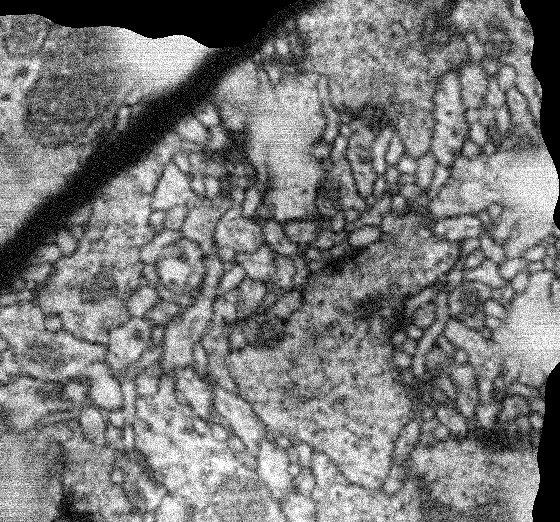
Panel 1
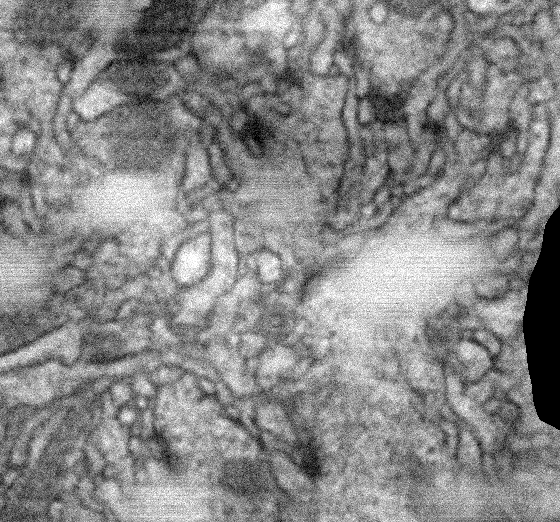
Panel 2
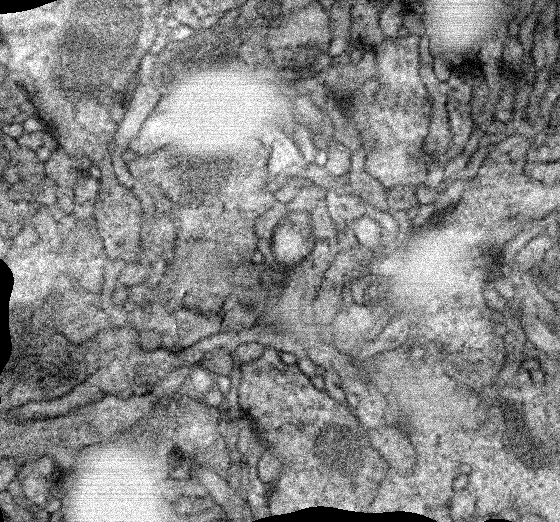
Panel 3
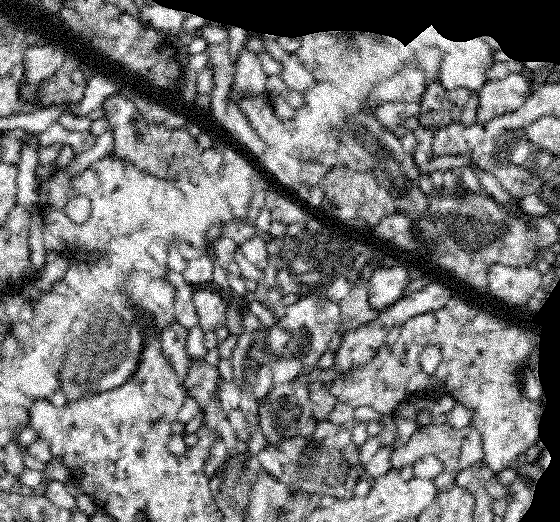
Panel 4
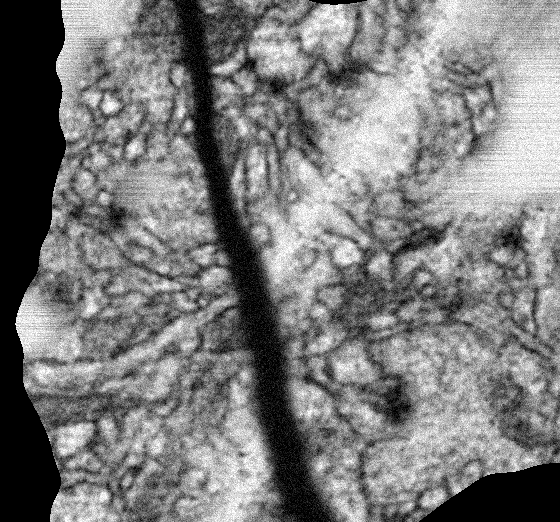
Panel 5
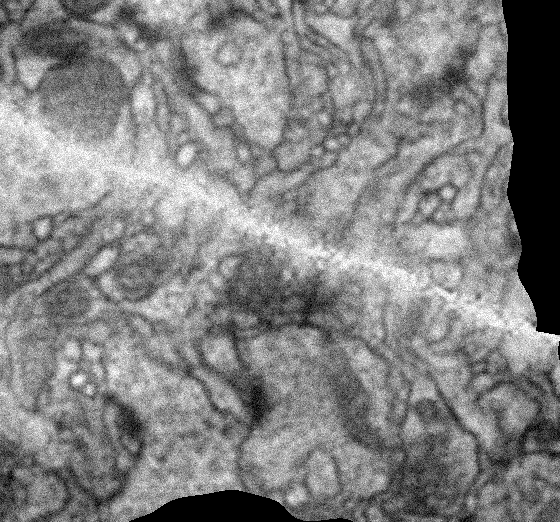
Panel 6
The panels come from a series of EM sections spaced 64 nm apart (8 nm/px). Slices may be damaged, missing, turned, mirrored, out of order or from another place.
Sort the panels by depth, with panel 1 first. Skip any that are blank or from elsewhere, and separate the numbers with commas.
1, 3, 2, 5, 6, 4

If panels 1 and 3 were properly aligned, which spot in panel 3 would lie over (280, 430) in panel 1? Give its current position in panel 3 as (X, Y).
(381, 380)

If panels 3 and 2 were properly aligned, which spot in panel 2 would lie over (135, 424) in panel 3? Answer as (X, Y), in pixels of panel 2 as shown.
(74, 392)

